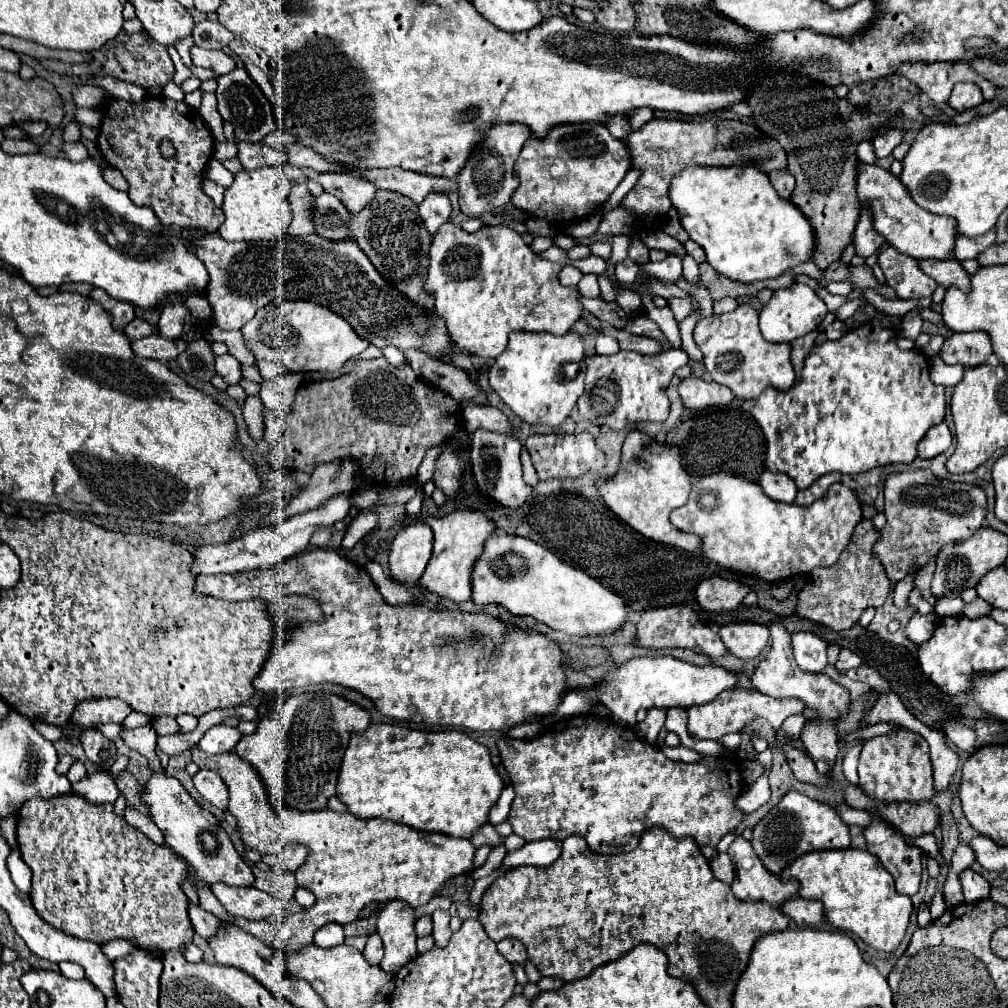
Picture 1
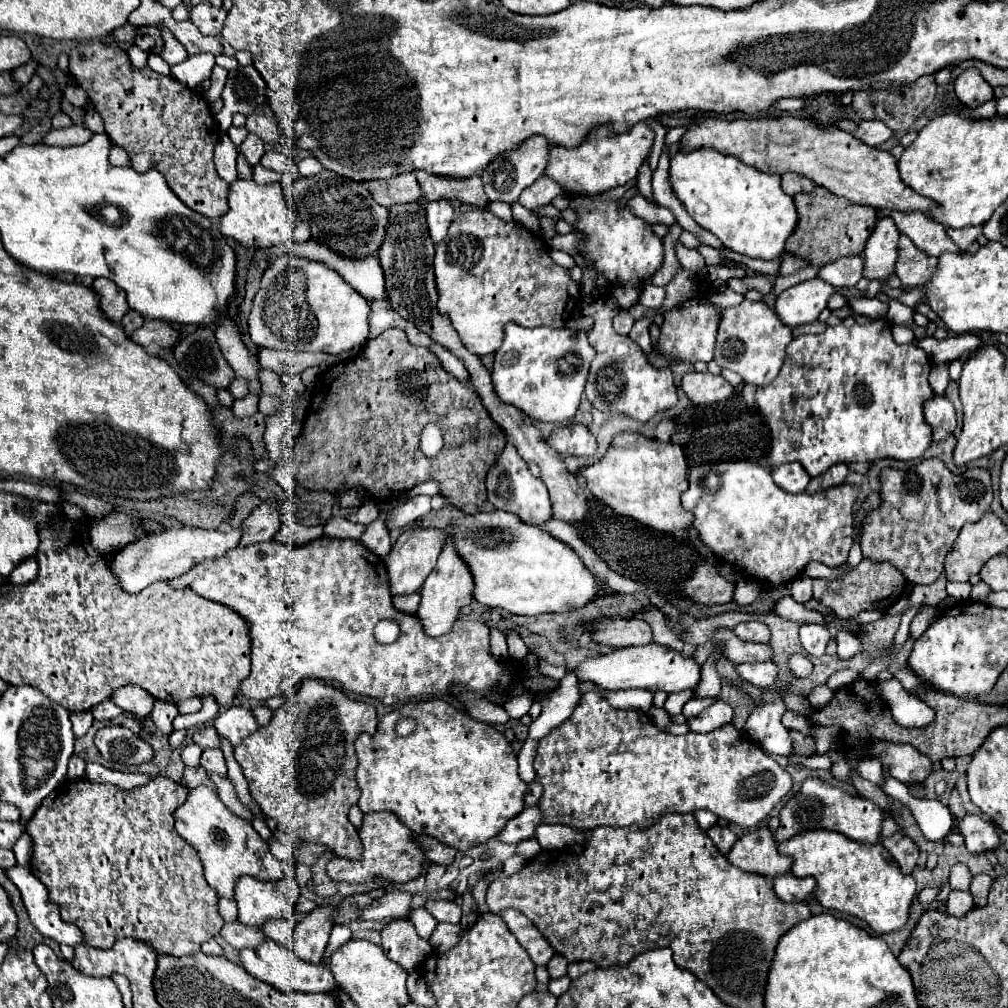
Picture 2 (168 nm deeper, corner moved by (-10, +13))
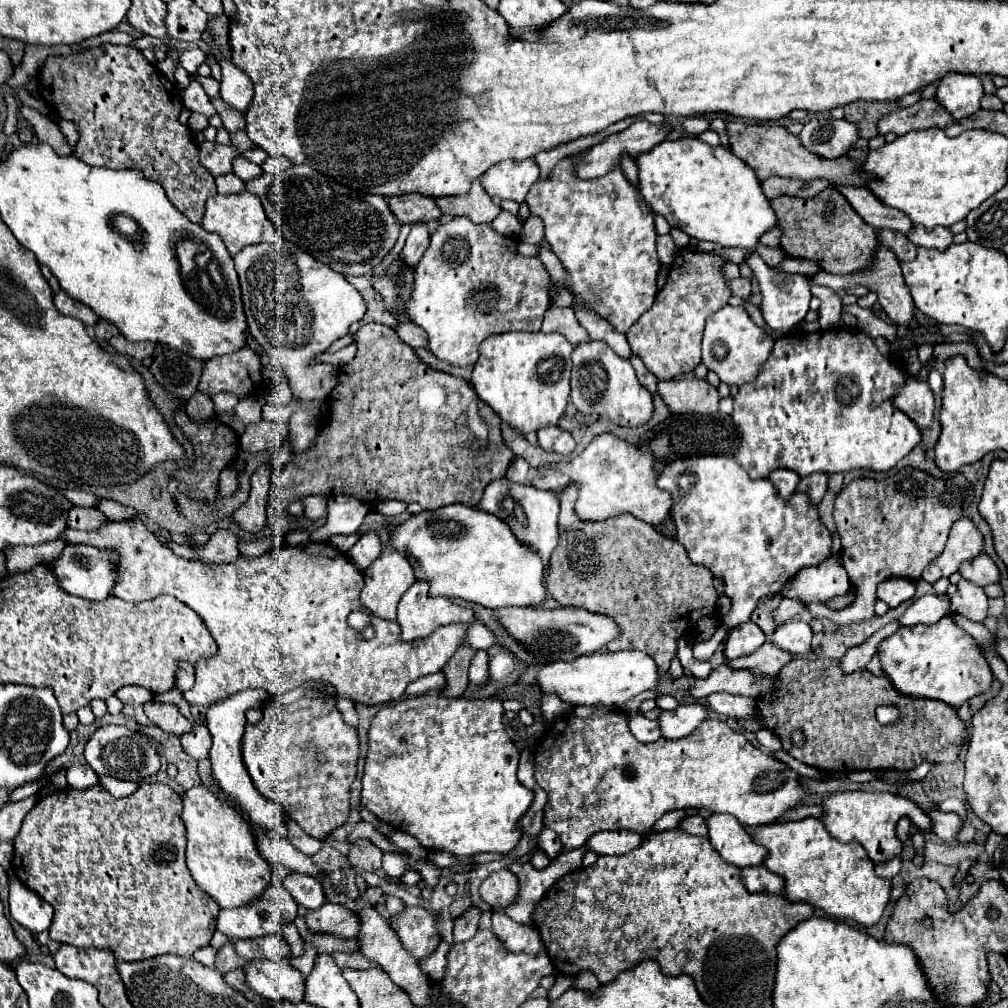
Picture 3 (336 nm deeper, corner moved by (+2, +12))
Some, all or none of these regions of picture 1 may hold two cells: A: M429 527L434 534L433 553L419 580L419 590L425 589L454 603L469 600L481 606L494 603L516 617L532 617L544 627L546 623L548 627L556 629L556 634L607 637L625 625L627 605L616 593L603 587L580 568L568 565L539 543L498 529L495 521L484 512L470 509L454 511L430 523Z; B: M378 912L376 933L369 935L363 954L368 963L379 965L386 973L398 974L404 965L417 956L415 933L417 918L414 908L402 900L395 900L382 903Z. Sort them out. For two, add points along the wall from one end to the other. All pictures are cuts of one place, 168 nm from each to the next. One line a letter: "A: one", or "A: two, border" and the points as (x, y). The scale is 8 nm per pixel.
A: two, border (497, 529), (483, 542), (480, 554), (472, 563), (470, 574), (471, 599)
B: two, border (376, 933), (381, 939), (384, 952), (379, 966)

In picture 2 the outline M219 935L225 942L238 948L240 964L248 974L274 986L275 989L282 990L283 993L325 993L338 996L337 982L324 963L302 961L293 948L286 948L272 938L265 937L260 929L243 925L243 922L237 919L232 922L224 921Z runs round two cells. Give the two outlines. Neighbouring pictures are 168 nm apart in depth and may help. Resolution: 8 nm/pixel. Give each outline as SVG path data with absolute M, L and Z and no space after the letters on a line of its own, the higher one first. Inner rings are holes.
M239 919L232 922L223 922L222 929L219 931L225 942L241 949L254 949L254 947L261 945L265 941L265 934L260 929L255 929L253 926L243 925Z
M265 937L265 941L254 949L241 949L239 959L248 974L274 986L275 989L282 990L283 993L325 993L338 996L337 982L324 963L302 961L293 948L286 948L272 938Z

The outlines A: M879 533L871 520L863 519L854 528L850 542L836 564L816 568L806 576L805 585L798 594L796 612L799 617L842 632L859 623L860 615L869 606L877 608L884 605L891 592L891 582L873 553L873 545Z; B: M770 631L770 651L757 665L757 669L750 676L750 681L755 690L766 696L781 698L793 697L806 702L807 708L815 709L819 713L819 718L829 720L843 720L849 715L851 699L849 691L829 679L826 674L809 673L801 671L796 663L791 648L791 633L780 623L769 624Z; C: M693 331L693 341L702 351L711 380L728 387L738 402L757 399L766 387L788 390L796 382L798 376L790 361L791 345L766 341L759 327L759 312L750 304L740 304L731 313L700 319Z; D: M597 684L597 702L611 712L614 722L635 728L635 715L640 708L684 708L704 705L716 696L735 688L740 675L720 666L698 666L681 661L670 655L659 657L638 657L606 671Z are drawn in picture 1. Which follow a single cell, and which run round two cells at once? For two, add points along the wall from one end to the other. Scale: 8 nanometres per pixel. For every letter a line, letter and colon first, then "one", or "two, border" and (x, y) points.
A: one
B: one
C: one
D: one

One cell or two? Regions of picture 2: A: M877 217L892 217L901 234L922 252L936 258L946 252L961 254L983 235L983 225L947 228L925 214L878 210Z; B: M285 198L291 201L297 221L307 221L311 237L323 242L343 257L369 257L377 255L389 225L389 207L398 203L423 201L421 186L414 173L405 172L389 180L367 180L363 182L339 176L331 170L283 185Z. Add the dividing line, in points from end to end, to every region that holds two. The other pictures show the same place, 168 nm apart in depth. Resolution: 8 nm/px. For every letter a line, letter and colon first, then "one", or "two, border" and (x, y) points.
A: two, border (945, 227), (947, 236), (961, 251)
B: two, border (363, 182), (371, 197), (387, 208)

